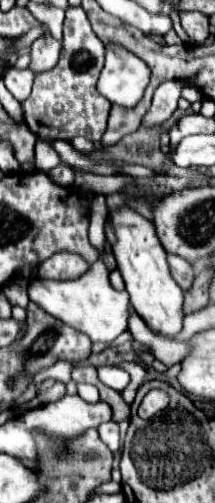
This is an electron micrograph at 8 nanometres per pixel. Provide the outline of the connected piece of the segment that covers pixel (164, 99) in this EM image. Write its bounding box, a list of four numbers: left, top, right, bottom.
[142,81,182,129]

